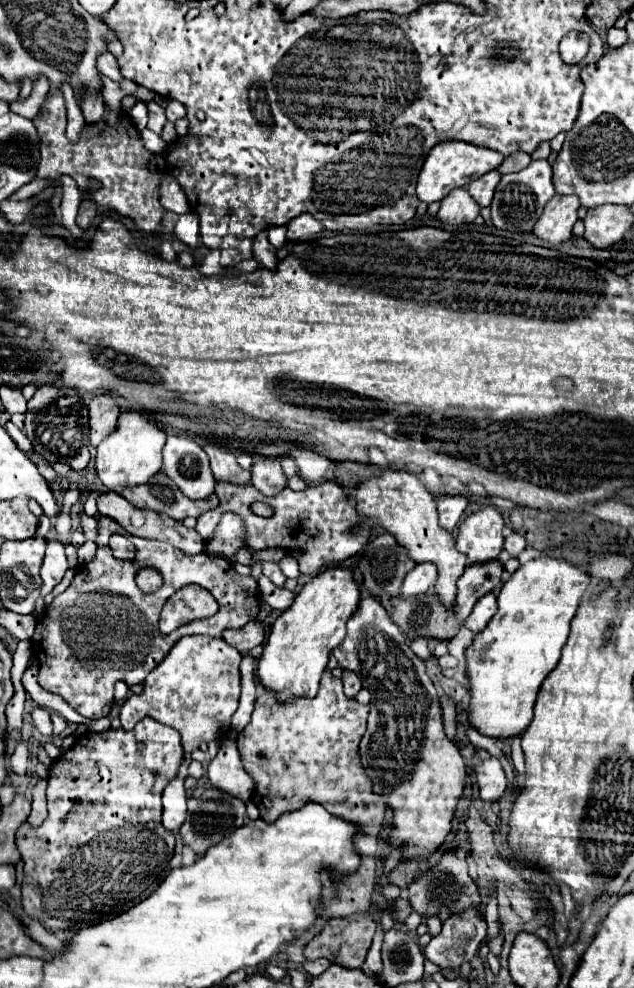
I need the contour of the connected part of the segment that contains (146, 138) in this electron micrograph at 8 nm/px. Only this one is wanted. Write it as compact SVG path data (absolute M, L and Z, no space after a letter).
M148 128L142 130L140 136L144 146L151 153L159 154L166 149L167 143L161 138L161 136L156 135L156 133L150 131Z

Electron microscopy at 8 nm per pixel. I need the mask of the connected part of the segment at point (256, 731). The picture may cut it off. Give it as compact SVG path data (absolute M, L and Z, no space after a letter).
M324 671L316 697L292 697L290 701L280 703L272 691L262 691L256 699L252 721L242 729L236 739L242 765L256 781L254 797L260 809L260 817L272 823L284 811L300 809L304 803L316 801L332 815L360 823L362 833L378 835L386 815L386 795L376 795L372 791L372 779L368 777L360 761L360 739L366 731L366 717L368 705L346 697L342 691L342 681L330 671Z

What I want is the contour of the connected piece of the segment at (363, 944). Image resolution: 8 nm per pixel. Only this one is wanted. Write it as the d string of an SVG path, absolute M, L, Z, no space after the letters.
M368 913L346 919L332 919L322 933L306 945L306 959L330 959L342 967L362 967L372 943L376 923Z

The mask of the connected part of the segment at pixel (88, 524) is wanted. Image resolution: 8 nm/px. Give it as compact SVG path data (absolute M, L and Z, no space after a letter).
M82 515L82 527L84 527L86 539L96 539L98 537L98 517Z

